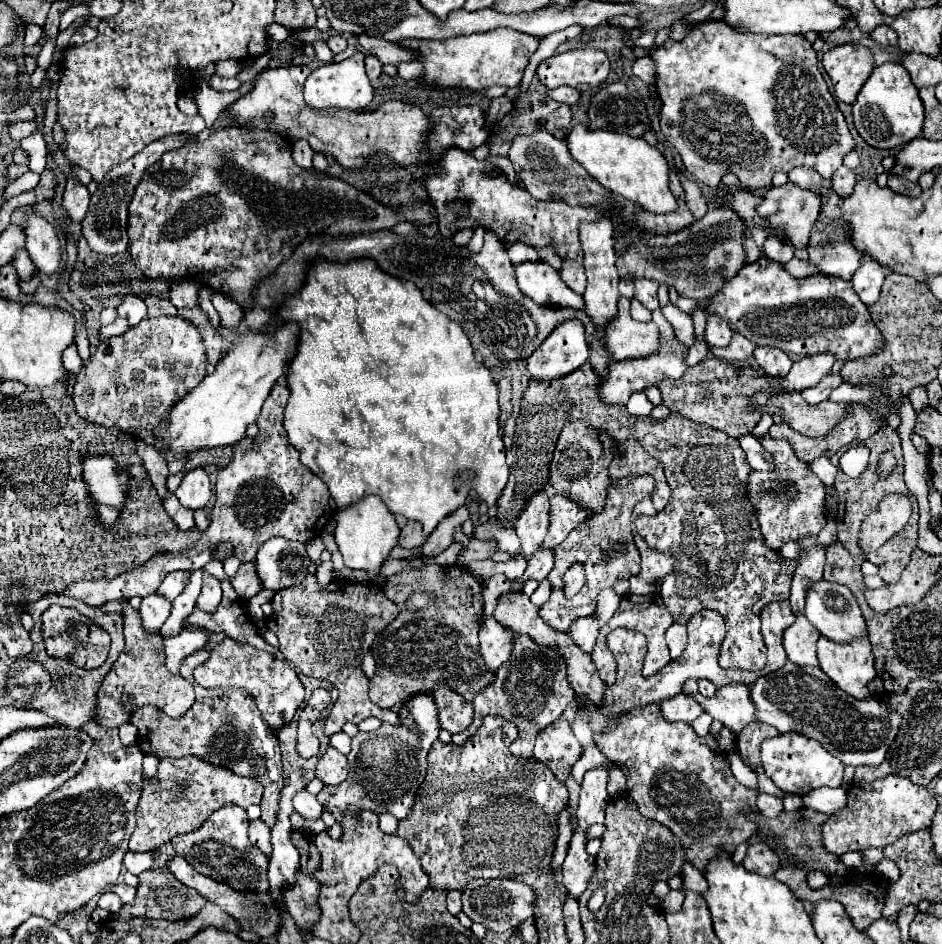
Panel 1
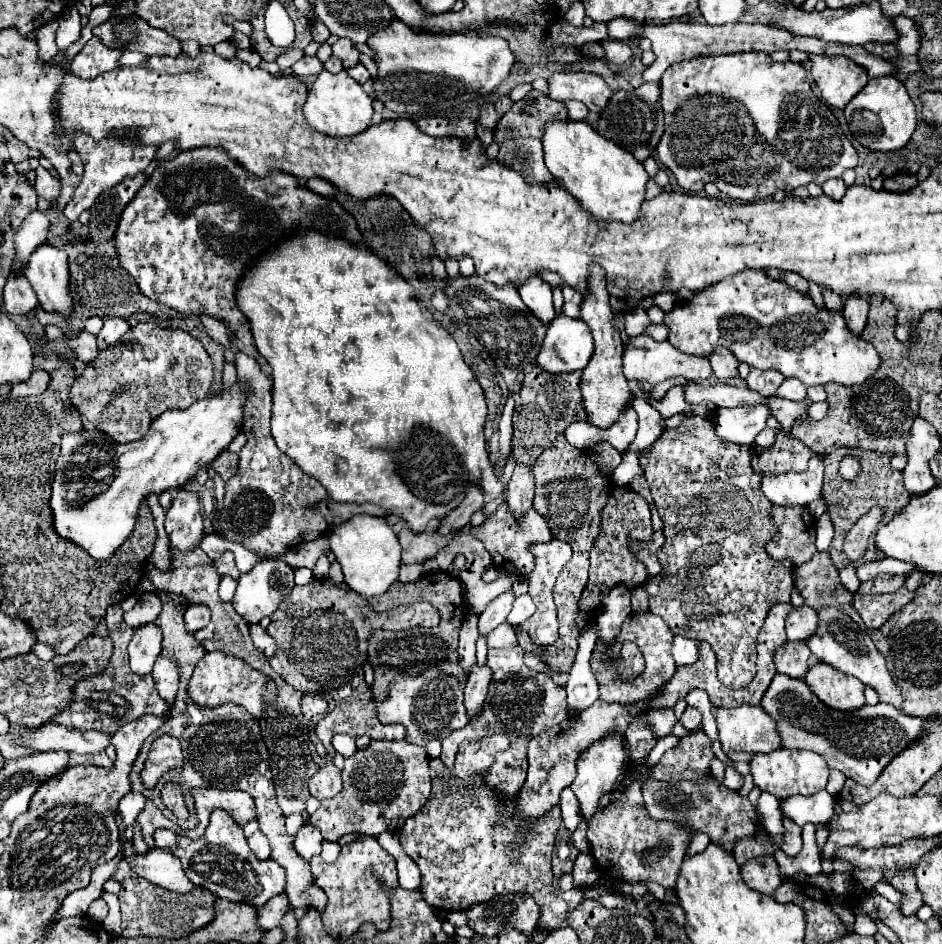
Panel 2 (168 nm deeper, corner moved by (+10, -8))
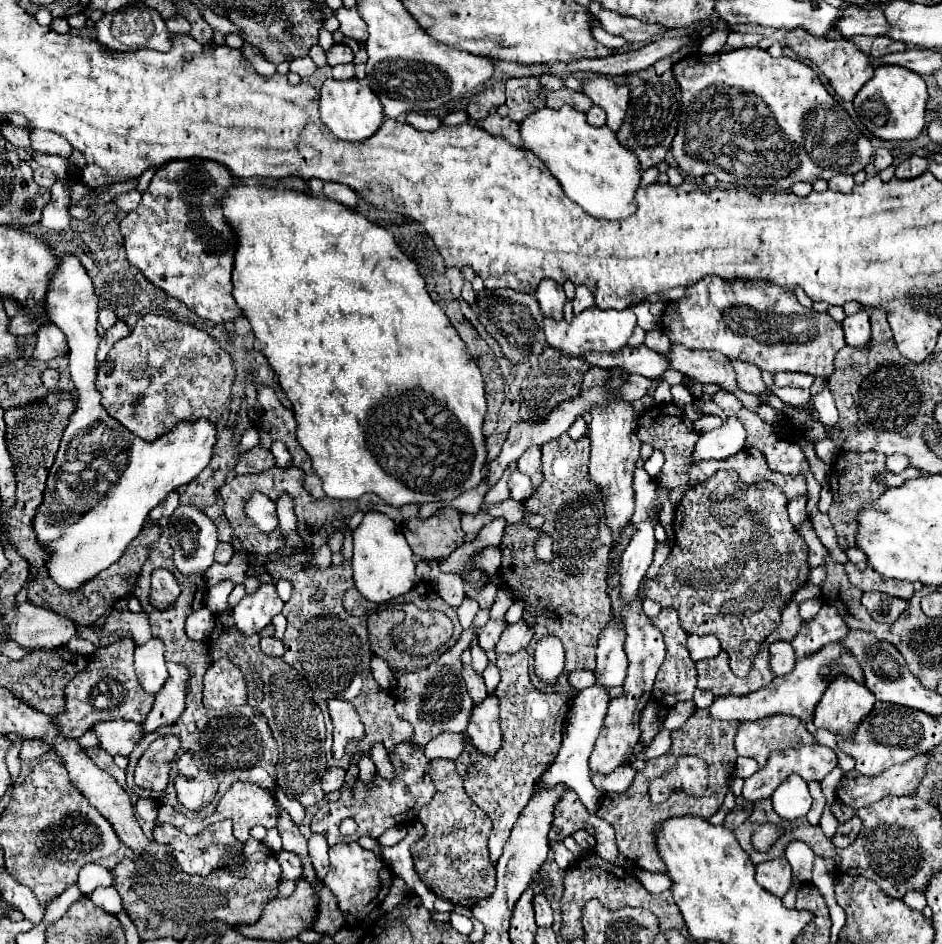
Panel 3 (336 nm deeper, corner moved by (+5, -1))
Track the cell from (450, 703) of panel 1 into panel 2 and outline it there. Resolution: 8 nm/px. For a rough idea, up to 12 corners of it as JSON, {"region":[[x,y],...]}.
{"region":[[436,670],[392,682],[382,724],[426,746],[468,724],[462,684]]}

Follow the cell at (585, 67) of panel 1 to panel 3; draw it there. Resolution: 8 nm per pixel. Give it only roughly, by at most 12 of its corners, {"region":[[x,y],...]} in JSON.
{"region":[[609,77],[585,79],[587,97],[607,113],[617,133],[631,99],[629,87]]}

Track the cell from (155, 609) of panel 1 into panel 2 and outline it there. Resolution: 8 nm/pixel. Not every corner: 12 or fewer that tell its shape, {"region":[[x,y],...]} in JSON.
{"region":[[158,624],[134,630],[128,644],[130,668],[150,674],[162,650]]}

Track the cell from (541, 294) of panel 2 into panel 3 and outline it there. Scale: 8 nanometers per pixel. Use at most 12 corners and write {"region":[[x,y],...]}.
{"region":[[553,279],[541,281],[535,297],[543,315],[563,319],[567,297]]}

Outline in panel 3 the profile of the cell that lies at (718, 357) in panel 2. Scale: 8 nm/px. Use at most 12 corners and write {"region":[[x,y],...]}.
{"region":[[733,361],[737,381],[745,393],[765,393],[761,369]]}

